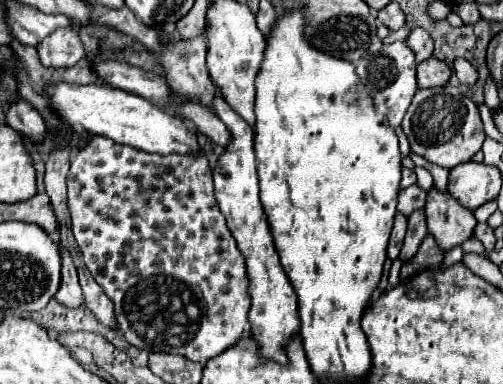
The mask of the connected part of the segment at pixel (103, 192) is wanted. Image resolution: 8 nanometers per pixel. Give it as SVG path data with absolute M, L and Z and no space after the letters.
M94 136L94 140L88 142L88 146L72 158L72 166L68 172L68 208L72 216L72 234L80 246L84 264L88 266L94 280L104 288L106 296L116 306L116 320L122 336L136 348L148 350L148 352L168 352L168 354L180 354L192 362L206 364L208 360L220 356L220 352L226 352L240 340L244 332L248 332L248 308L250 308L250 296L248 296L248 278L246 278L246 266L242 254L236 250L236 242L226 226L226 220L216 204L214 198L214 184L212 184L212 170L208 168L208 160L204 152L198 154L148 154L136 148L120 146L108 138Z

